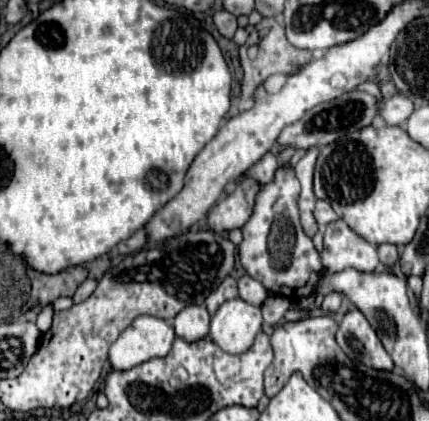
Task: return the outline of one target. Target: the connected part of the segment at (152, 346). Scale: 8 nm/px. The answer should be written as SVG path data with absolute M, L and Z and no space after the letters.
M137 317L111 345L109 361L113 369L131 369L155 357L165 357L175 341L175 329L161 317Z

